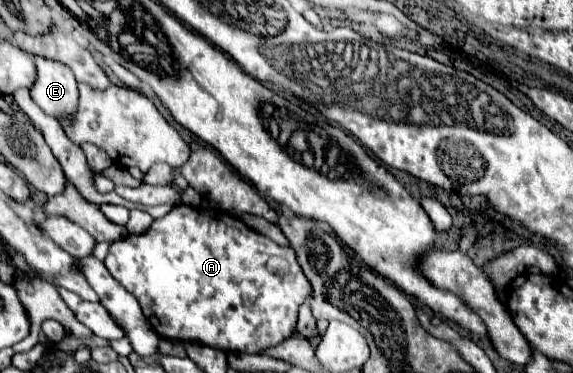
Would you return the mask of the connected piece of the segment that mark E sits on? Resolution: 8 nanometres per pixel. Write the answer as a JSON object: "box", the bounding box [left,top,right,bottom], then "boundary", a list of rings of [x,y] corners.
{"box":[31,55,77,119],"boundary":[[[33,55],[37,79],[31,87],[31,99],[55,119],[73,115],[77,107],[77,81],[73,71],[55,59]]]}

